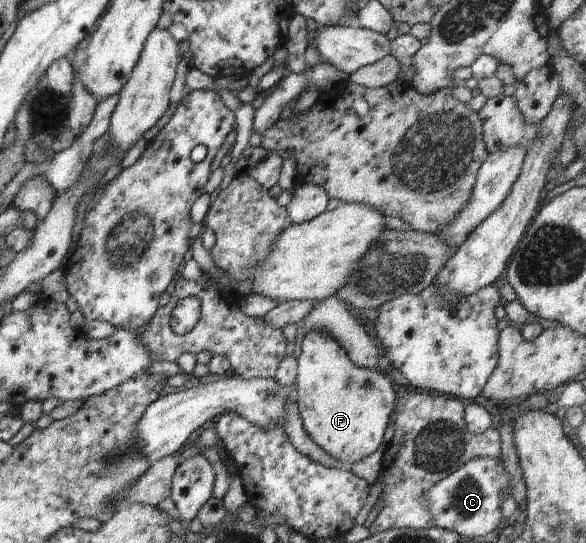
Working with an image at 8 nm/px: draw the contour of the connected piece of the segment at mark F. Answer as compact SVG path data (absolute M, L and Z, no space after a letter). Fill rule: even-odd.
M309 329L301 343L298 371L293 388L297 389L297 406L303 426L311 440L327 454L352 465L372 455L381 444L387 441L386 434L389 416L397 404L394 377L383 375L380 370L364 369L355 366L347 356L345 349L327 331Z

